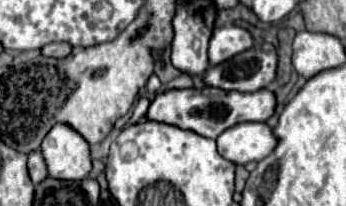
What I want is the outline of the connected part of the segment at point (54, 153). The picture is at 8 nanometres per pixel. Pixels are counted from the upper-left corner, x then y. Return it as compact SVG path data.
M56 125L42 141L42 155L54 179L80 181L92 171L90 149L84 137L70 127Z

